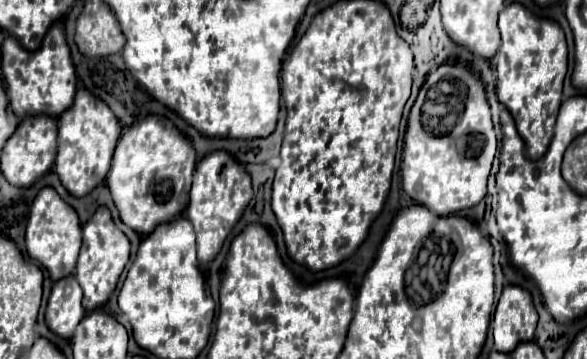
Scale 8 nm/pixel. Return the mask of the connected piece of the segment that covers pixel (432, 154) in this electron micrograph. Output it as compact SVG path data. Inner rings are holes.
M446 62L430 72L410 110L408 128L404 136L404 156L400 166L402 188L416 204L426 206L430 212L438 216L448 216L450 212L476 206L486 196L486 180L490 176L492 160L496 156L496 144L498 142L492 128L490 106L486 100L482 80L474 72L470 72L466 64ZM440 80L456 80L462 86L466 86L466 100L464 100L464 112L460 114L452 132L444 136L432 136L424 130L420 118L428 88Z

